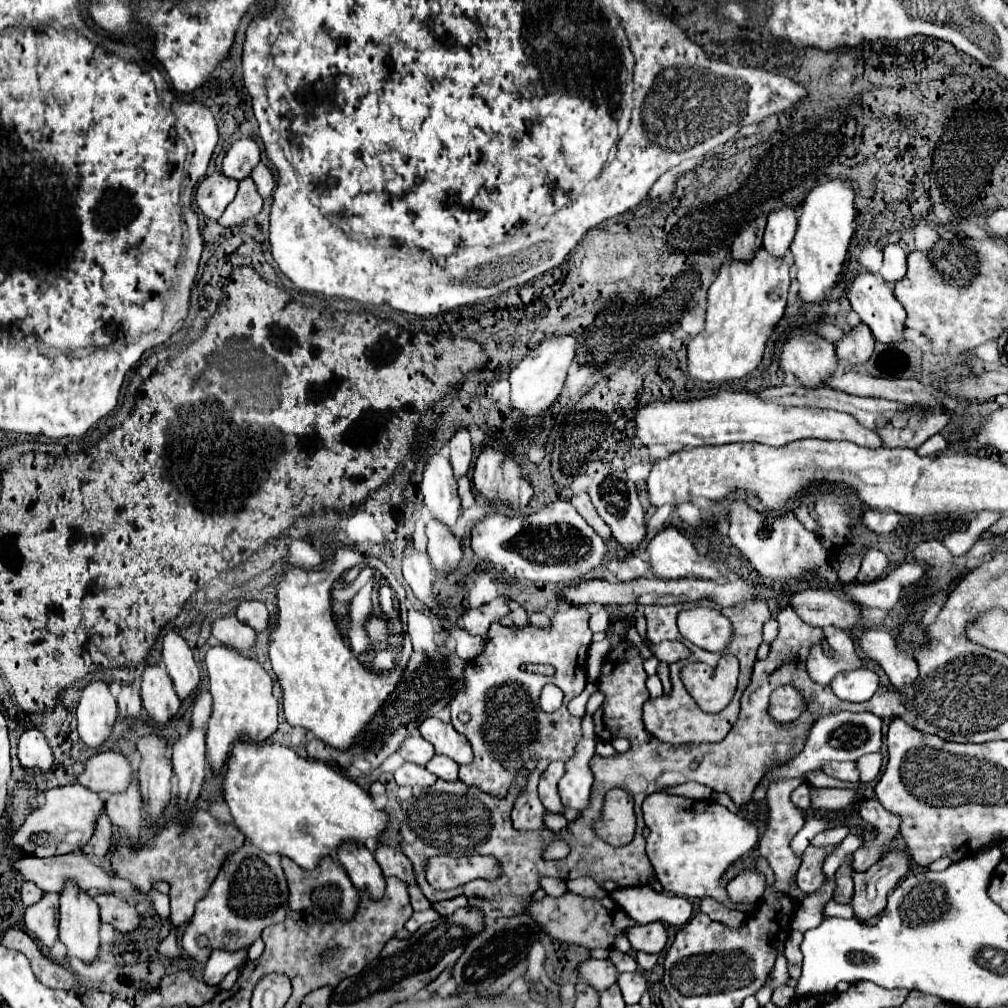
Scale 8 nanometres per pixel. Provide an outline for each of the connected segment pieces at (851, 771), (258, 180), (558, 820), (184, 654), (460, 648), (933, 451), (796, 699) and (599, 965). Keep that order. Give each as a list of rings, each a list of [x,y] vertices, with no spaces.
[[[826,763],[824,773],[842,781],[860,781],[860,771],[856,763]]]
[[[260,161],[260,163],[252,169],[252,179],[254,179],[256,187],[258,187],[258,193],[260,193],[264,199],[268,199],[268,197],[272,195],[272,189],[274,189],[272,169],[270,169],[264,161]]]
[[[546,811],[546,813],[544,813],[544,823],[546,823],[546,827],[550,827],[552,831],[560,831],[560,829],[564,829],[564,827],[568,825],[568,821],[564,819],[564,815],[552,813],[552,811]]]
[[[172,629],[164,635],[162,661],[166,663],[168,675],[172,677],[174,689],[180,699],[188,697],[200,683],[200,669],[194,661],[194,653],[188,643]]]
[[[454,625],[454,627],[450,629],[450,635],[456,637],[456,653],[458,653],[462,659],[470,661],[470,659],[474,659],[474,657],[478,657],[478,655],[482,653],[484,637],[480,637],[480,635],[478,635],[478,637],[468,635],[468,633],[462,631],[458,625]]]
[[[937,433],[930,437],[926,443],[922,444],[916,451],[921,457],[928,455],[936,455],[940,451],[944,451],[948,446],[948,441],[941,435]]]
[[[785,685],[771,694],[768,711],[775,721],[786,723],[797,719],[806,707],[806,701],[800,693],[792,685]]]
[[[588,959],[586,963],[580,965],[580,975],[584,977],[586,983],[590,983],[600,993],[610,985],[614,985],[618,979],[618,971],[610,959],[602,959],[602,961]]]

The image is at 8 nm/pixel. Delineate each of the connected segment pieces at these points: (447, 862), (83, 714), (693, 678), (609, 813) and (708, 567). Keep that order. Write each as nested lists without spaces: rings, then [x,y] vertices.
[[[472,855],[472,857],[432,857],[426,861],[426,881],[440,889],[448,891],[460,885],[466,885],[474,879],[486,879],[496,881],[502,875],[502,867],[496,857],[490,855]]]
[[[96,679],[82,689],[76,715],[80,739],[88,747],[96,749],[110,737],[112,725],[118,717],[118,707],[106,681]]]
[[[726,654],[714,667],[702,662],[687,663],[680,678],[703,711],[718,713],[732,699],[732,691],[736,691],[736,667],[738,659]]]
[[[610,789],[604,797],[600,819],[594,823],[594,833],[606,843],[620,847],[632,841],[636,827],[634,801],[624,789]]]
[[[670,525],[652,537],[646,551],[654,577],[680,579],[694,575],[700,579],[722,579],[718,567],[708,557],[698,555],[692,541]]]

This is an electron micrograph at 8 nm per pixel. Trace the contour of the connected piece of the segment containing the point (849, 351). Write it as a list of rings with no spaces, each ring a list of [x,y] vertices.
[[[864,323],[850,329],[840,341],[836,341],[836,355],[840,359],[848,359],[850,363],[864,363],[870,359],[874,351],[874,337]]]

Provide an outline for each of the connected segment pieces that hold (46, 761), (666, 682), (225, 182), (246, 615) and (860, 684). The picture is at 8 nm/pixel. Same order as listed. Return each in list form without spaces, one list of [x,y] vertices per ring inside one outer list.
[[[26,729],[18,741],[18,759],[26,769],[50,769],[52,767],[52,751],[38,729]]]
[[[659,661],[657,675],[662,682],[664,695],[669,695],[672,687],[669,674],[669,665],[665,662]]]
[[[222,173],[208,175],[196,191],[198,209],[212,221],[218,221],[224,213],[224,207],[234,199],[238,189],[238,181],[230,179]]]
[[[240,601],[236,607],[236,617],[238,621],[250,625],[256,631],[262,631],[270,623],[268,609],[262,601]]]
[[[866,667],[852,669],[852,671],[840,671],[832,681],[830,687],[838,699],[844,701],[868,701],[876,689],[880,687],[878,675]]]

